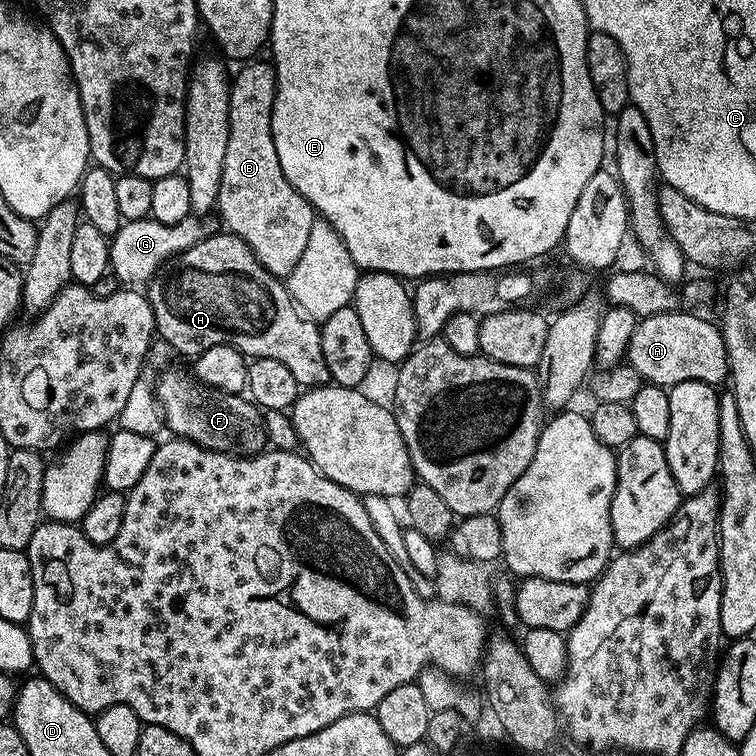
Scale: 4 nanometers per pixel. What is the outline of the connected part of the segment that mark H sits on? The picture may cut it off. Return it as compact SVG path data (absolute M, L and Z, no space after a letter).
M221 230L216 235L198 242L171 262L164 264L147 285L146 295L156 319L159 339L168 342L173 353L180 355L181 352L184 356L195 358L210 350L210 346L233 344L245 357L258 360L274 358L274 362L282 362L282 366L286 366L286 370L294 374L301 389L322 388L325 384L332 383L326 357L322 355L320 324L308 319L297 309L285 281L270 274L270 270L266 270L262 262L258 262L250 246L246 246L242 238L227 230Z

